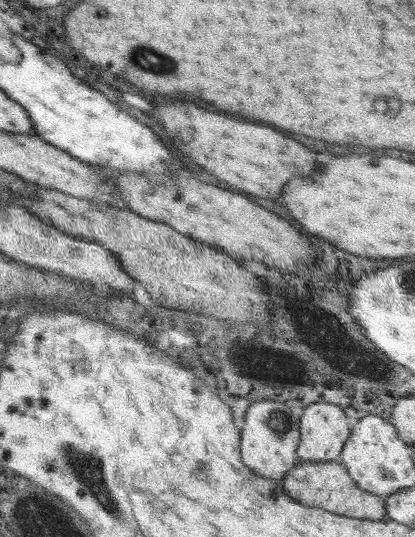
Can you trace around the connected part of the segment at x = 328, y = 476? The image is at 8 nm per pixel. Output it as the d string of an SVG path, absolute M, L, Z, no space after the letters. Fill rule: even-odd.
M338 459L326 462L301 462L293 466L281 481L285 493L305 506L315 506L345 517L379 521L386 514L386 501L363 491Z

